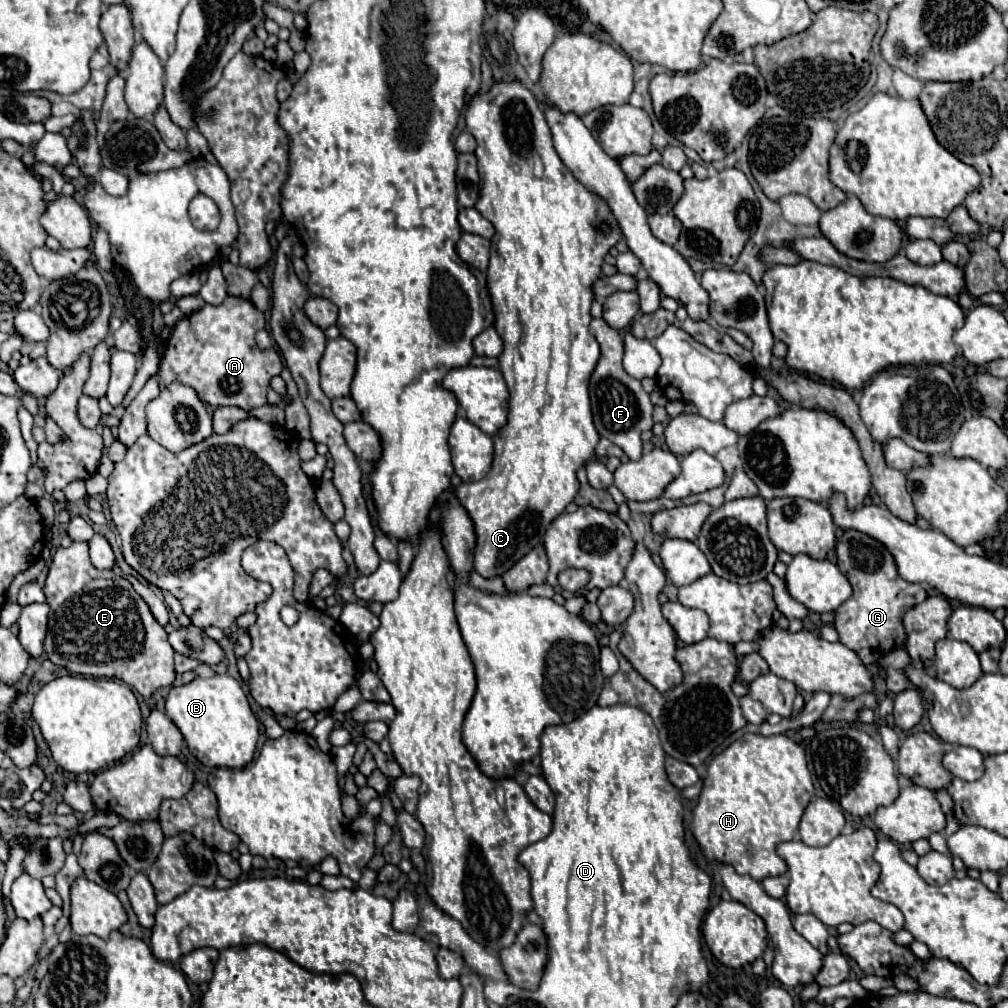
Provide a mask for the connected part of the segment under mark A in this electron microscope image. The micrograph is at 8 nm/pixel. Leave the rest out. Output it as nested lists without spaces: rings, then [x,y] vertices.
[[[228,296],[220,306],[210,306],[206,304],[204,308],[200,308],[196,312],[196,316],[186,316],[182,318],[174,330],[172,336],[166,344],[164,350],[164,358],[160,364],[160,372],[158,372],[158,380],[160,386],[168,386],[172,382],[182,382],[192,386],[198,394],[202,402],[208,402],[212,408],[218,406],[238,406],[242,410],[250,410],[250,408],[258,408],[266,404],[266,388],[272,380],[272,376],[282,372],[282,360],[278,356],[276,350],[268,350],[262,352],[256,346],[256,332],[262,330],[266,324],[264,314],[246,298],[240,296]]]

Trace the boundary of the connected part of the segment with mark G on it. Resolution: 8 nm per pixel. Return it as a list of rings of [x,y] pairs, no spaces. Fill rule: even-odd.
[[[846,530],[836,542],[836,558],[840,572],[850,580],[854,590],[852,596],[840,608],[836,608],[834,628],[840,642],[856,652],[866,646],[878,650],[880,654],[902,648],[906,642],[902,618],[912,606],[926,600],[928,594],[924,588],[920,584],[902,580],[896,570],[894,556],[888,552],[888,548],[864,532]]]

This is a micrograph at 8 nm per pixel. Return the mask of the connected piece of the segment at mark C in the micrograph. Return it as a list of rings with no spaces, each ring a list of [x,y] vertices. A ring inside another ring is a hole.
[[[500,82],[494,84],[490,92],[486,94],[476,94],[468,106],[466,112],[466,130],[476,138],[478,148],[476,148],[476,158],[478,158],[478,172],[480,172],[480,180],[482,180],[482,190],[480,190],[480,198],[476,202],[476,210],[492,222],[494,226],[494,238],[492,238],[492,250],[490,250],[490,266],[486,272],[486,282],[488,282],[488,292],[490,292],[490,300],[492,300],[492,310],[496,314],[494,318],[494,328],[500,334],[504,348],[502,354],[498,356],[500,362],[500,372],[506,380],[506,386],[510,390],[510,410],[508,410],[508,424],[504,428],[500,428],[492,440],[494,440],[494,462],[492,462],[492,470],[486,478],[482,478],[480,482],[466,482],[462,486],[456,488],[456,496],[460,498],[462,506],[468,510],[470,518],[474,520],[474,528],[476,528],[476,552],[474,552],[474,570],[480,572],[486,578],[492,576],[502,576],[506,570],[512,568],[512,564],[516,564],[526,552],[530,552],[538,542],[540,536],[546,532],[546,528],[552,524],[552,520],[556,516],[560,516],[566,508],[566,504],[570,504],[578,492],[578,478],[576,478],[576,470],[582,468],[592,456],[594,456],[594,448],[600,440],[594,422],[592,422],[592,412],[590,412],[590,398],[588,398],[588,382],[590,382],[590,374],[596,368],[596,362],[600,358],[600,348],[598,342],[594,340],[594,336],[588,332],[590,326],[590,308],[592,308],[592,286],[596,280],[602,278],[602,264],[604,264],[604,256],[608,254],[608,250],[620,240],[622,232],[618,228],[616,218],[612,216],[608,204],[604,200],[600,200],[596,194],[588,192],[574,176],[572,172],[564,166],[564,162],[560,160],[558,152],[552,146],[552,132],[546,124],[544,112],[540,110],[538,100],[532,96],[532,92],[522,86],[520,82]]]

